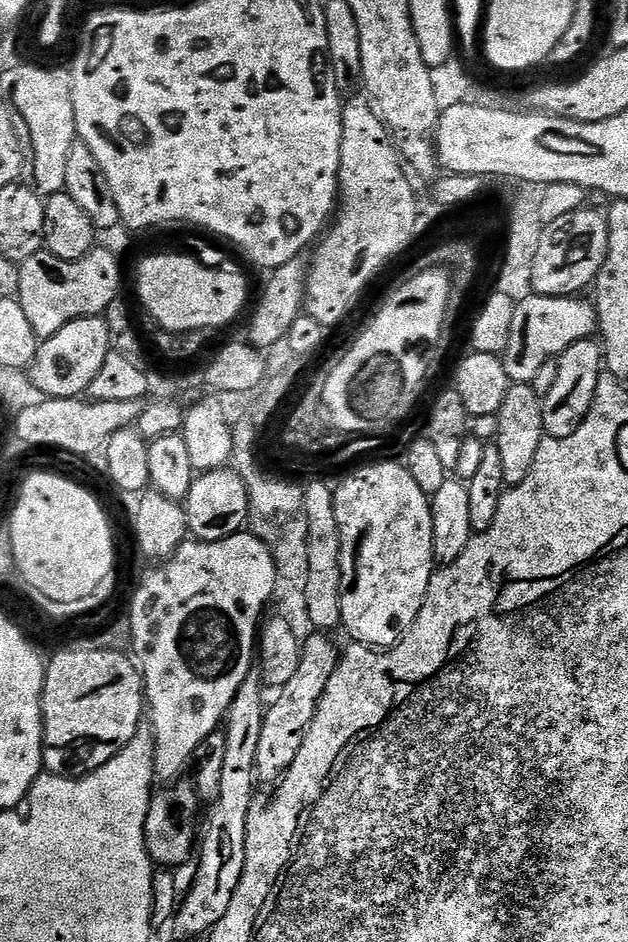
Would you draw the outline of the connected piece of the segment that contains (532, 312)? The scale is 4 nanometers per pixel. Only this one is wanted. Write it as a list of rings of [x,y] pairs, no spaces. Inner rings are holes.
[[[537,296],[528,297],[517,303],[514,310],[514,326],[510,326],[510,342],[502,359],[506,374],[512,384],[531,384],[534,374],[546,366],[546,362],[556,360],[574,342],[595,337],[598,332],[596,309],[584,298],[571,296]]]

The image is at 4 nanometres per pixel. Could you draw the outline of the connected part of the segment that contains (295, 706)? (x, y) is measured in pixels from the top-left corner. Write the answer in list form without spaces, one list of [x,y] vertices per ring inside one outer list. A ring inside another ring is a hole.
[[[316,630],[307,638],[300,649],[300,661],[298,662],[298,671],[290,677],[290,682],[286,682],[278,689],[276,701],[267,705],[264,721],[262,722],[262,734],[257,746],[257,760],[255,775],[258,777],[259,783],[262,785],[275,785],[283,780],[284,775],[290,770],[290,766],[294,762],[294,758],[298,758],[298,750],[304,741],[304,732],[310,726],[310,722],[314,718],[314,714],[318,710],[318,702],[322,698],[322,694],[326,690],[326,682],[330,682],[330,674],[334,674],[334,670],[338,666],[342,652],[336,644],[331,640],[329,633],[324,630]]]

